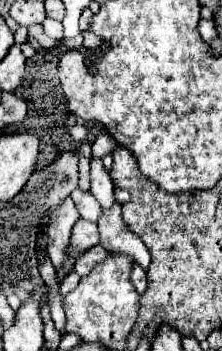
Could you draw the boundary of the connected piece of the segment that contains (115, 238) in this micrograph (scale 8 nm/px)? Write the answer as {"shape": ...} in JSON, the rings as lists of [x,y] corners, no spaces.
{"shape":[[[115,202],[109,210],[103,210],[99,216],[99,232],[101,232],[101,246],[105,250],[117,252],[117,254],[129,254],[135,258],[135,262],[147,272],[151,264],[151,254],[145,248],[145,244],[135,236],[129,226],[123,222],[121,216],[121,204]]]}

